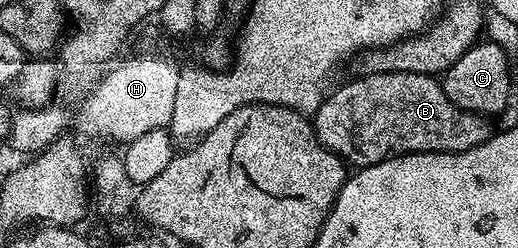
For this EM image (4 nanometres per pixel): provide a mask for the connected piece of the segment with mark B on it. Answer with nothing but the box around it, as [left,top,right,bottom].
[313,71,493,168]

